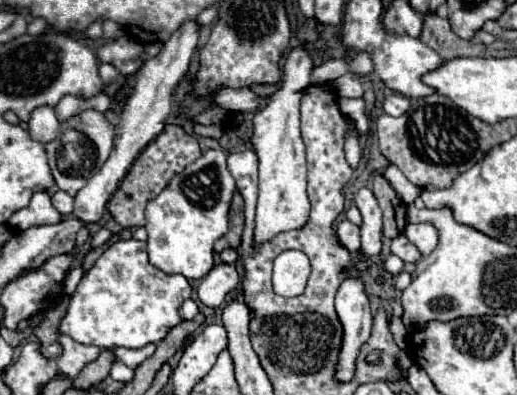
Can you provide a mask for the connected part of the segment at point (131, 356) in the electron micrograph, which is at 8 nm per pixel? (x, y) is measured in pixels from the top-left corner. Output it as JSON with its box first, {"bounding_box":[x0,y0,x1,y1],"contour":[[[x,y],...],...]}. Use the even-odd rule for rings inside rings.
{"bounding_box":[113,344,155,370],"contour":[[[149,344],[149,346],[141,348],[141,350],[129,350],[129,348],[117,348],[117,350],[113,350],[115,360],[123,362],[123,364],[129,366],[131,370],[135,370],[135,368],[137,368],[145,358],[149,358],[153,352],[155,352],[155,344]]]}

